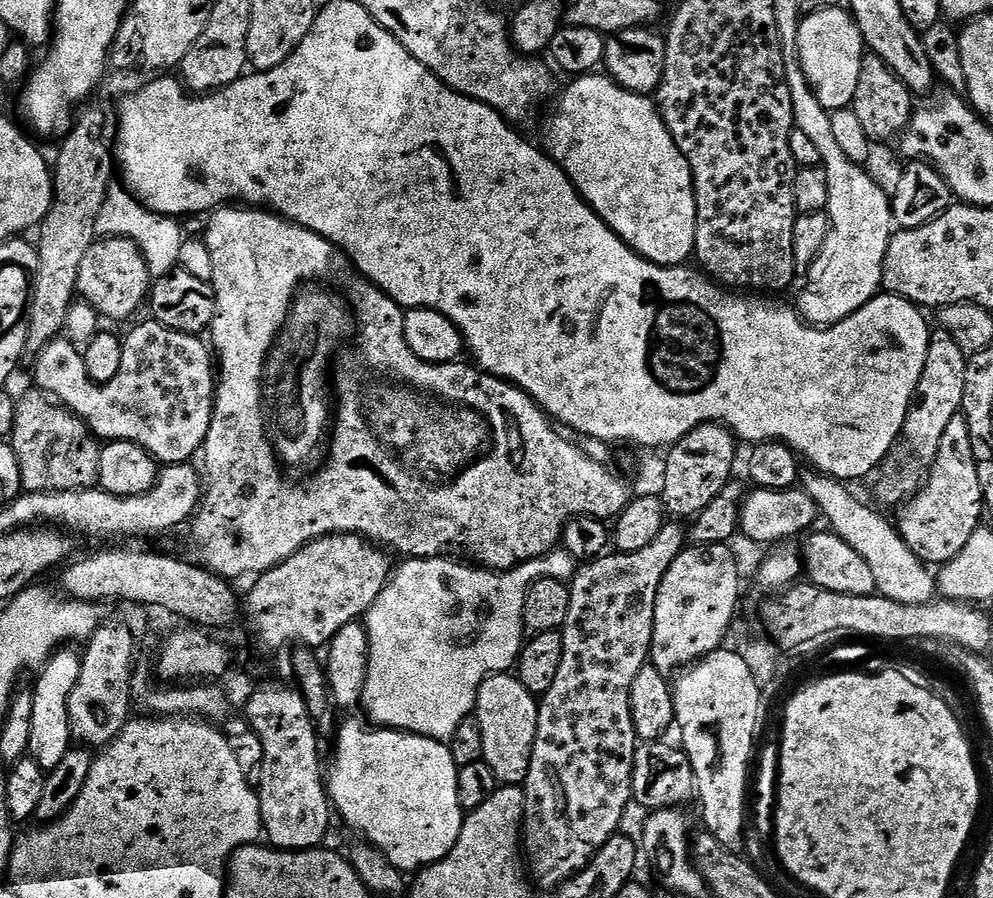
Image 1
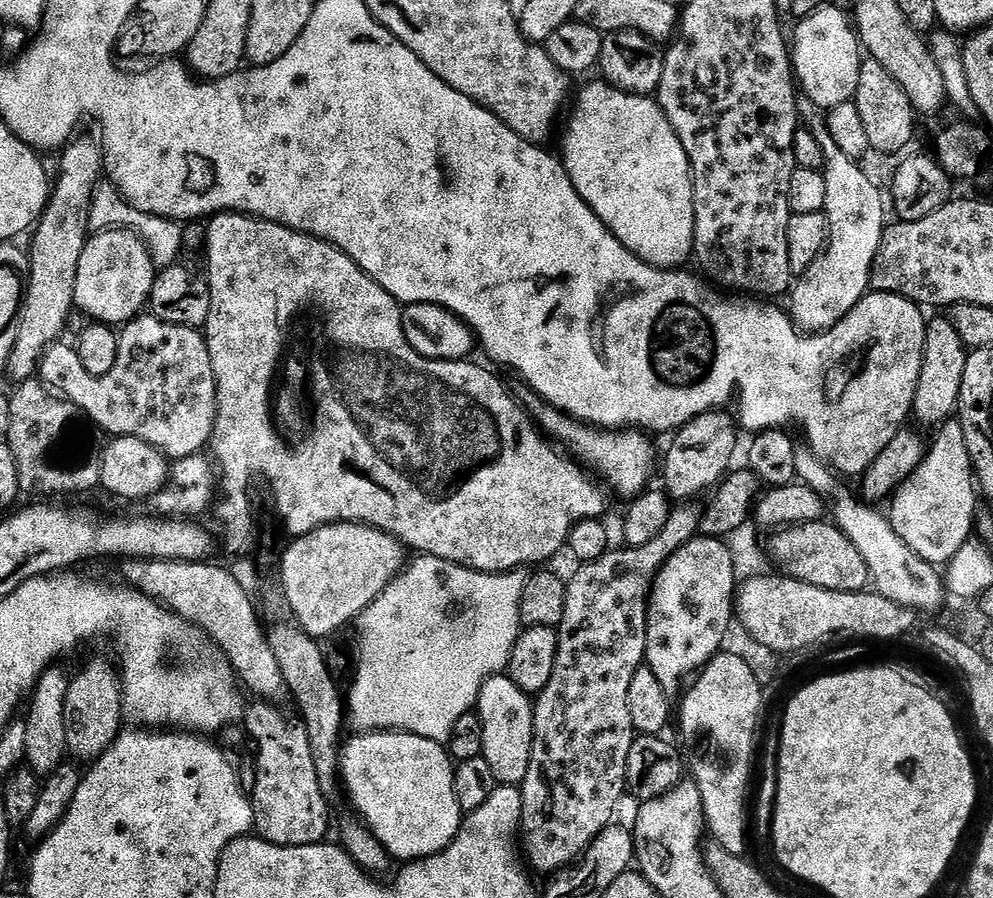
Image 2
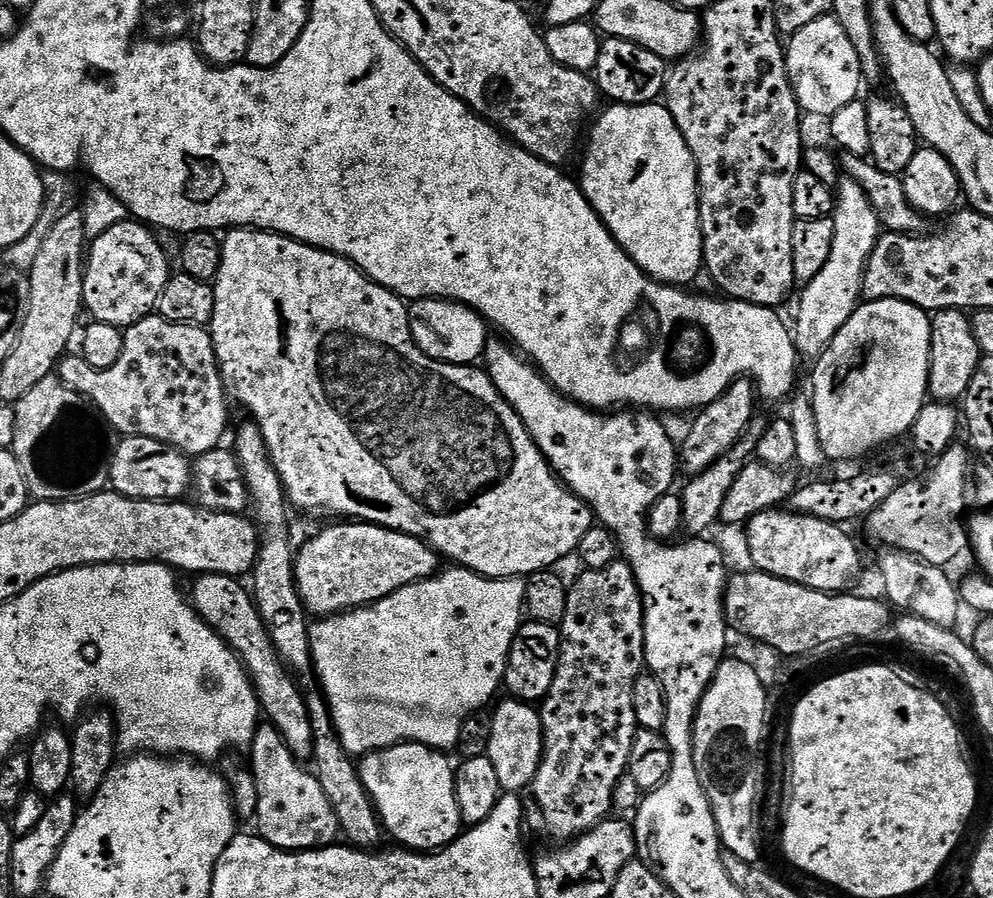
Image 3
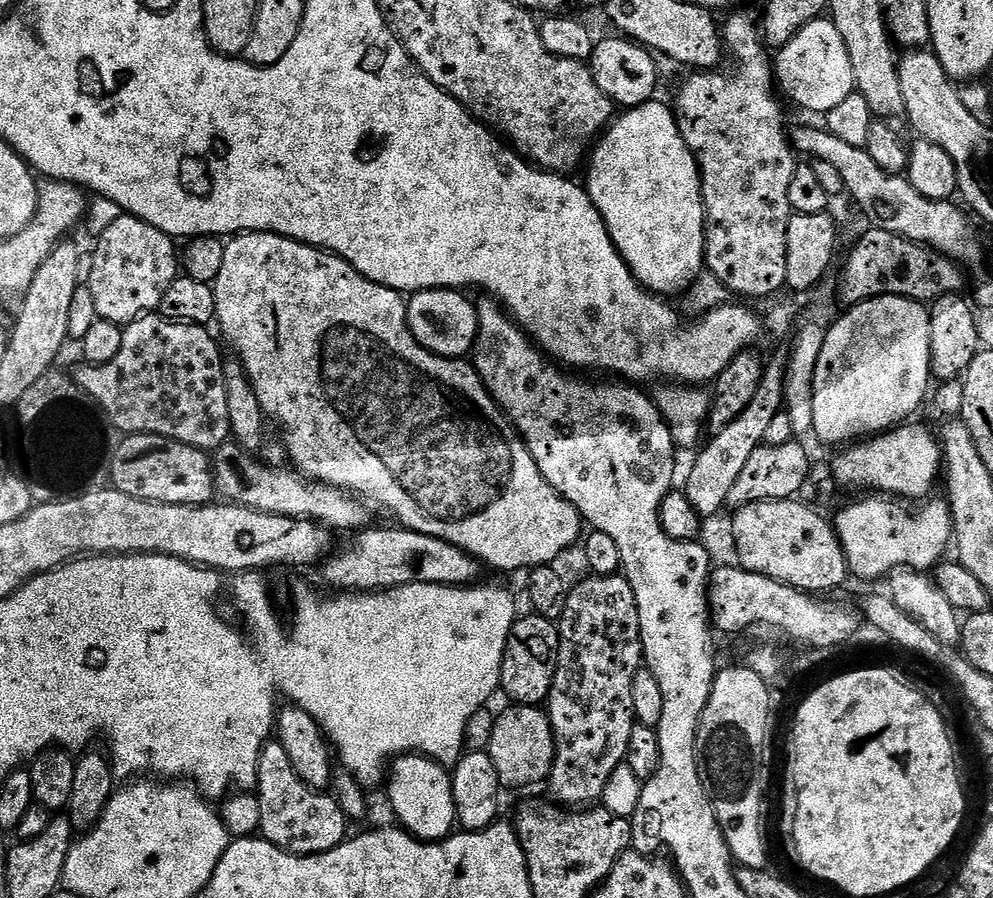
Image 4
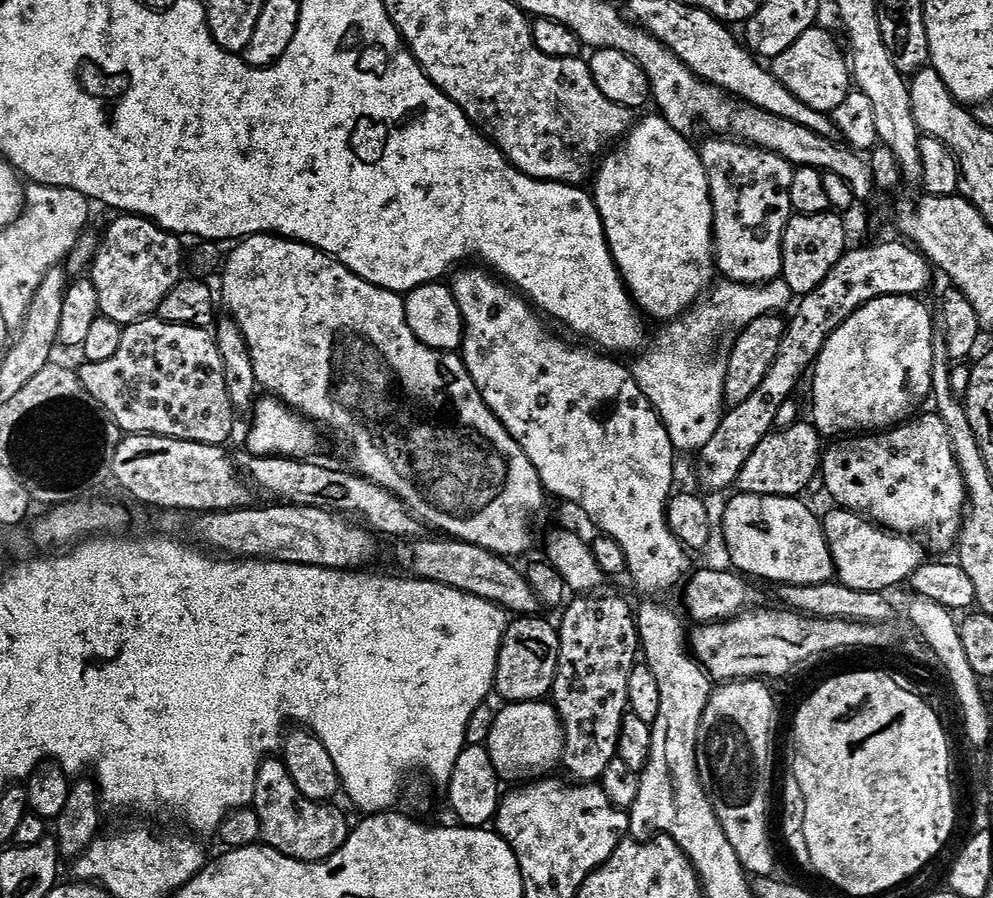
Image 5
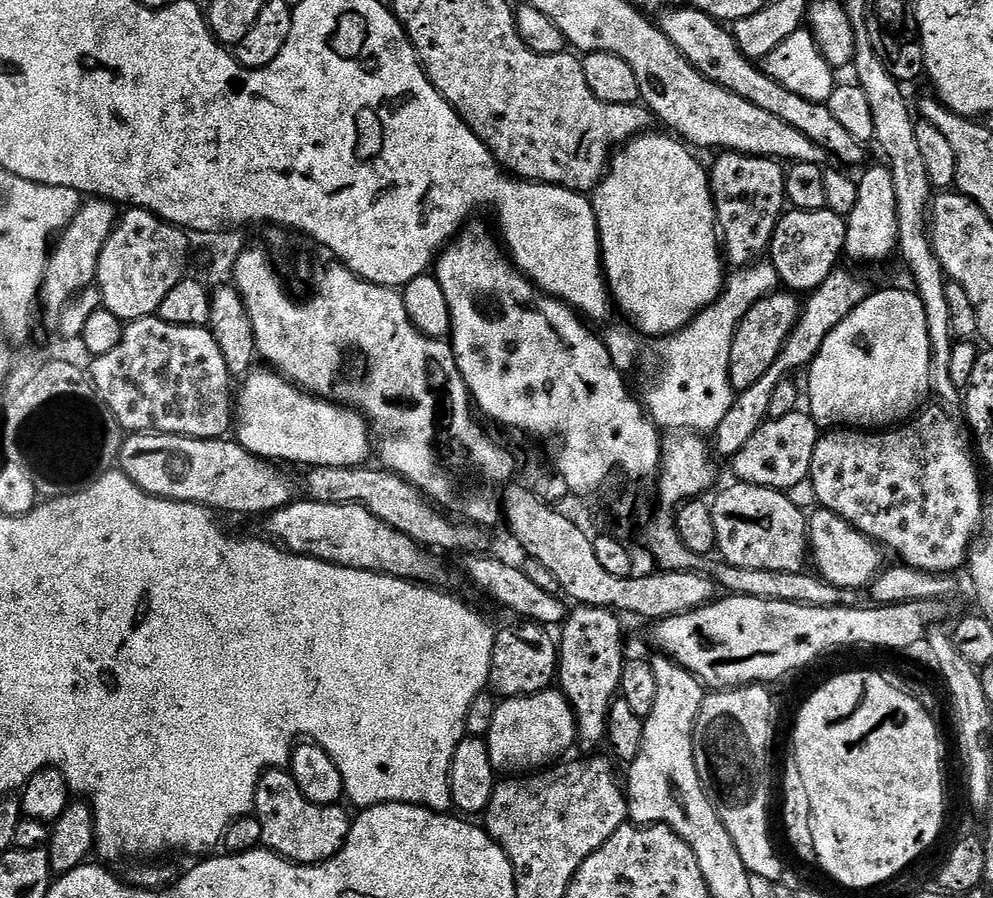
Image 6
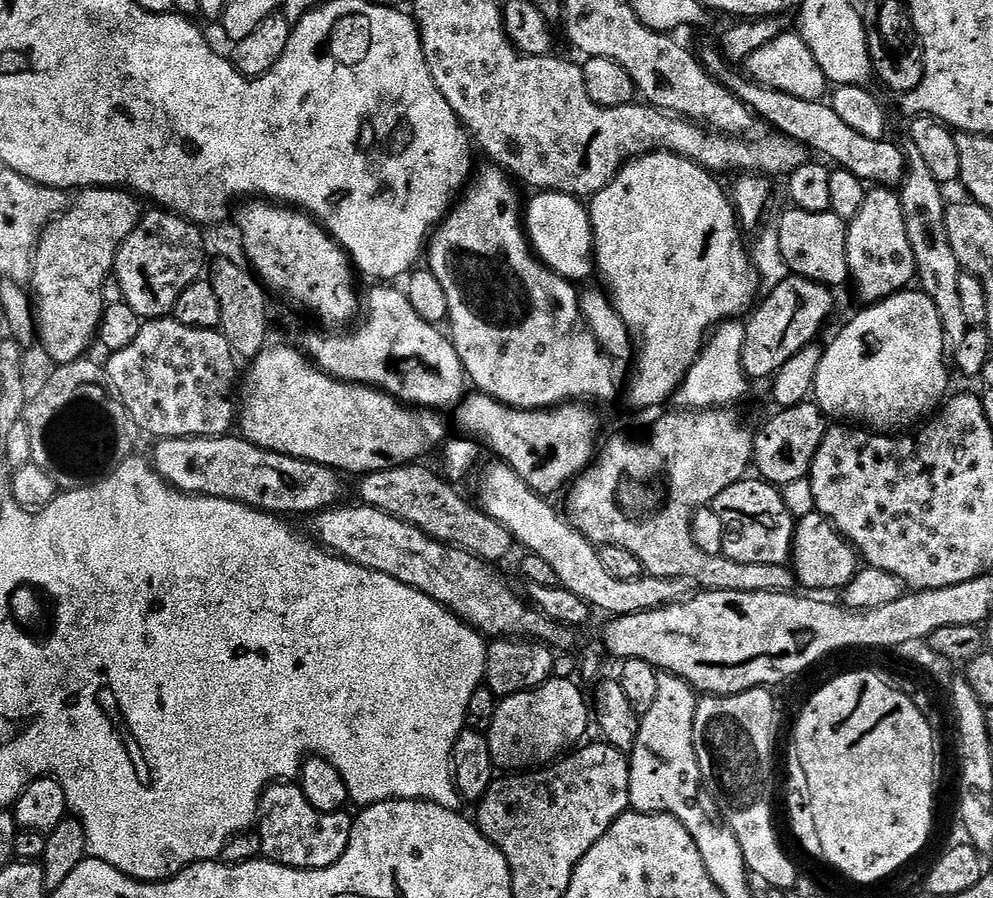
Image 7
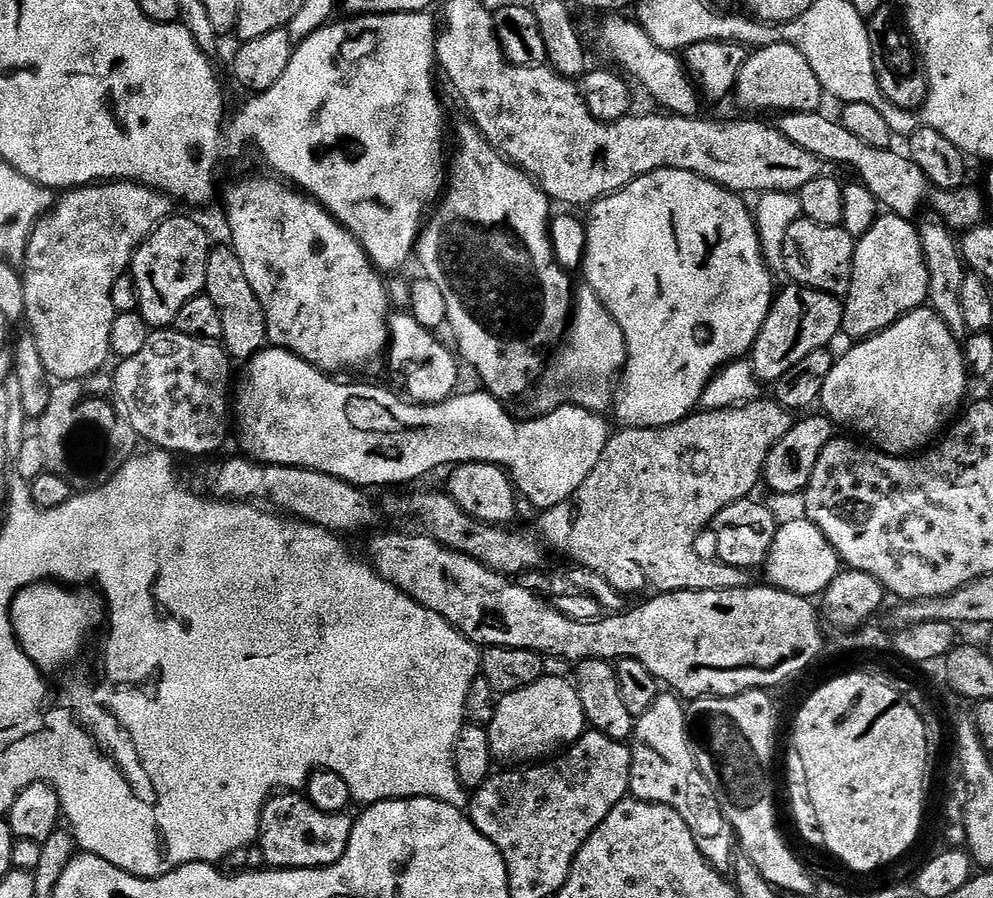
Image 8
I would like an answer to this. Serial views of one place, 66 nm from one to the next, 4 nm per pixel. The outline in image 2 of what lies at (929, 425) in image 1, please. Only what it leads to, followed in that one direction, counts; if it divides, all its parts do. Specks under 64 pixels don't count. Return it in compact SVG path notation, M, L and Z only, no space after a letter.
M948 318L927 321L922 337L922 351L924 353L922 370L918 374L912 410L915 419L920 419L924 424L940 426L957 411L962 378L970 352L965 348L962 338L958 338L958 330L954 330L951 319Z

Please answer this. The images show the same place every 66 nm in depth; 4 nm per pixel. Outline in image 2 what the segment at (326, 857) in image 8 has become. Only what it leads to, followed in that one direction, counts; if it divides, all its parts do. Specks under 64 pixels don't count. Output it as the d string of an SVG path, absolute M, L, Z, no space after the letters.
M252 703L247 705L242 724L248 727L256 743L254 763L257 786L250 795L255 835L266 842L287 848L325 843L330 802L322 794L318 770L314 770L314 758L310 754L310 738L303 723L295 719L287 720L276 709L279 707L275 703Z

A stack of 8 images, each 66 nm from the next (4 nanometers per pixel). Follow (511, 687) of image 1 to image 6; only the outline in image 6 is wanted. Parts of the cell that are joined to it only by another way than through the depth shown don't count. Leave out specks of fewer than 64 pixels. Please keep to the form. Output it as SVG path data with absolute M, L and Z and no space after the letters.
M549 690L529 696L509 696L497 703L494 722L490 722L486 739L490 750L490 762L496 767L497 773L535 774L563 761L569 755L567 752L571 750L572 744L574 748L578 740L576 712L572 708L572 703L559 690Z

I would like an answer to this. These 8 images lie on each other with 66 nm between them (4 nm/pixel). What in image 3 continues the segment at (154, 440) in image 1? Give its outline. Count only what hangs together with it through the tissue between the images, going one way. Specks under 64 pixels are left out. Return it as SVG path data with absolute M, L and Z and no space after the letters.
M158 314L147 316L145 320L140 320L136 324L132 324L129 328L123 329L123 342L121 353L118 354L117 361L108 369L96 371L91 368L80 354L68 354L61 359L58 365L58 380L59 383L65 384L67 388L72 388L79 396L87 398L93 409L97 413L104 415L104 420L112 428L117 428L120 431L121 437L126 436L141 436L142 438L154 438L163 444L169 444L172 448L177 448L189 458L195 458L206 454L210 450L221 447L224 436L224 431L228 428L228 404L230 405L229 397L226 395L224 379L220 373L220 363L216 357L214 350L214 342L212 341L211 331L205 330L203 327L194 324L175 324L169 320L163 320Z

